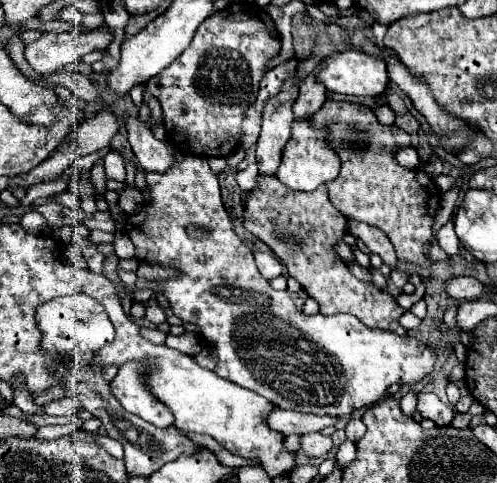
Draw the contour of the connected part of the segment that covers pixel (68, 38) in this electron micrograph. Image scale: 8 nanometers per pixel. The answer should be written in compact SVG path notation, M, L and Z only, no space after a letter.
M99 26L91 32L47 32L39 40L27 44L25 60L39 74L53 74L63 66L77 62L81 56L93 50L105 50L113 40L113 32L107 26Z

